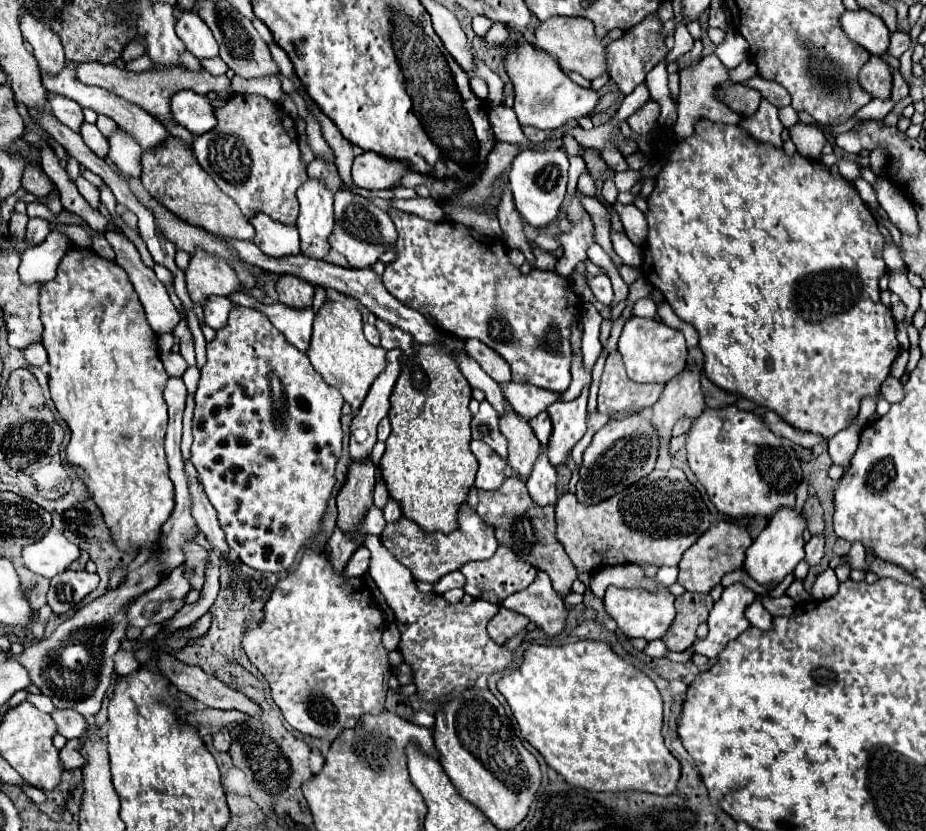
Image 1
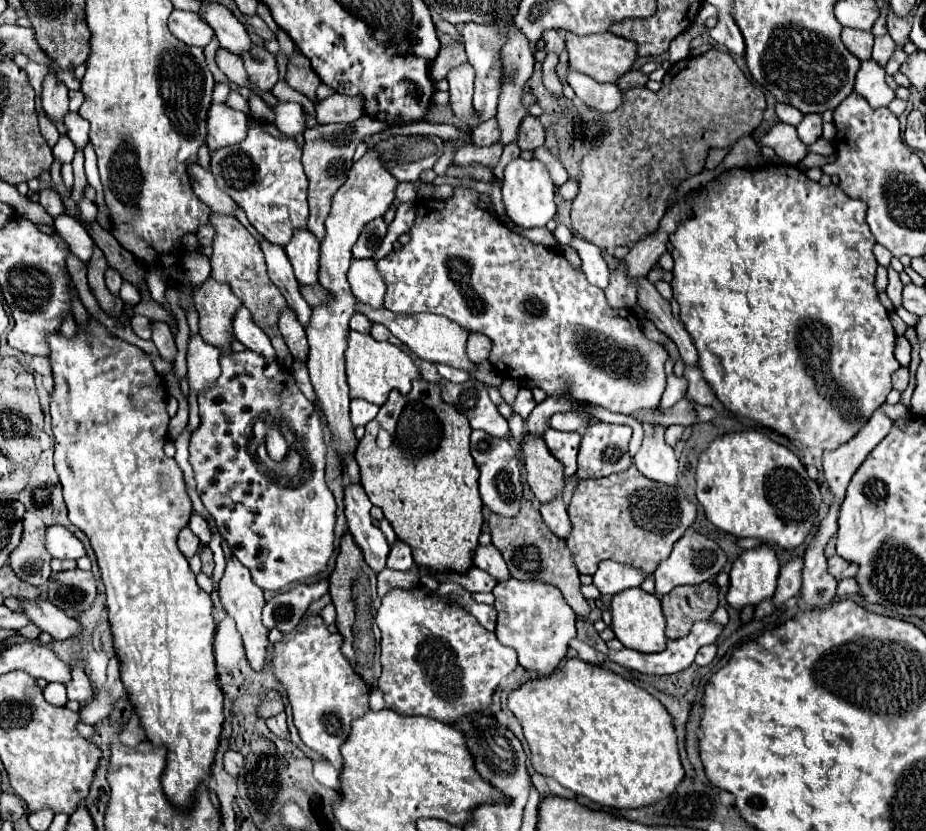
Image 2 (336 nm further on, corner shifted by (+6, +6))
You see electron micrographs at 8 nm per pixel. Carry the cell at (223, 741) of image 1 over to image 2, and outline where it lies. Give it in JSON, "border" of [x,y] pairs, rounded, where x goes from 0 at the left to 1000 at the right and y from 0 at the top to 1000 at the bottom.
{"border":[[[246,904],[242,909],[242,925],[251,935],[257,935],[261,930],[261,925],[263,925],[263,911],[257,904]]]}

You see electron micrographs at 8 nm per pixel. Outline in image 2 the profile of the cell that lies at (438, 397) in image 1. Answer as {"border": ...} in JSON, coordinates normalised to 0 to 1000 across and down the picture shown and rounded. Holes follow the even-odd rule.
{"border":[[[458,456],[447,458],[441,475],[434,475],[425,468],[419,483],[410,490],[406,504],[395,511],[395,523],[389,528],[389,535],[384,540],[384,555],[389,560],[391,586],[397,600],[402,608],[415,615],[415,622],[425,634],[430,649],[445,661],[451,685],[503,690],[503,685],[510,682],[510,668],[523,629],[521,603],[516,593],[518,567],[505,540],[510,521],[505,504],[495,497],[490,487],[479,485],[475,473],[475,463],[460,461]],[[410,516],[417,516],[423,523],[423,538],[410,540],[406,535],[406,523]]]}

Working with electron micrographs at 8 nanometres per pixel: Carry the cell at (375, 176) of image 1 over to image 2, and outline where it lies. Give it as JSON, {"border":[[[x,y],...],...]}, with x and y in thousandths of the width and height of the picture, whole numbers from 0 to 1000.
{"border":[[[425,162],[404,179],[413,184],[417,201],[430,218],[449,220],[456,206],[469,201],[479,182],[479,170],[469,162]]]}

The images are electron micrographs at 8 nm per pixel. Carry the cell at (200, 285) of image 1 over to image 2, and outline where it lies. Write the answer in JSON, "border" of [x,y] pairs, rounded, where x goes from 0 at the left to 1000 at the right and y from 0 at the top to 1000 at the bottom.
{"border":[[[229,333],[218,341],[212,353],[212,374],[216,379],[216,403],[222,413],[238,420],[238,427],[248,427],[248,410],[253,401],[248,401],[248,386],[253,377],[261,369],[259,360],[248,350],[246,343],[229,338]]]}

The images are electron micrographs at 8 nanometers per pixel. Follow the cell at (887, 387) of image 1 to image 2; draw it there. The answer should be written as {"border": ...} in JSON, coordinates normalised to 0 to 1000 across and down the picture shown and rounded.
{"border":[[[972,442],[972,444],[963,451],[963,463],[965,463],[965,468],[970,468],[972,473],[981,466],[981,458],[983,458],[983,444],[981,444],[981,442]]]}

